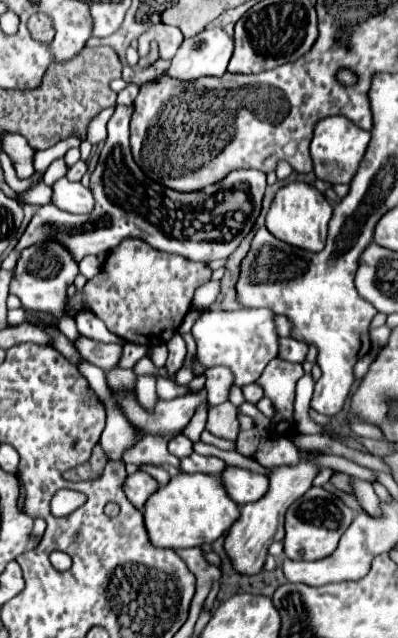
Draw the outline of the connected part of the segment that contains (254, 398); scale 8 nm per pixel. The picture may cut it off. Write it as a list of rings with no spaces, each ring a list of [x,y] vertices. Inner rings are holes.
[[[251,383],[251,385],[245,385],[243,387],[243,395],[245,395],[245,401],[257,403],[263,397],[263,389],[257,383]]]

